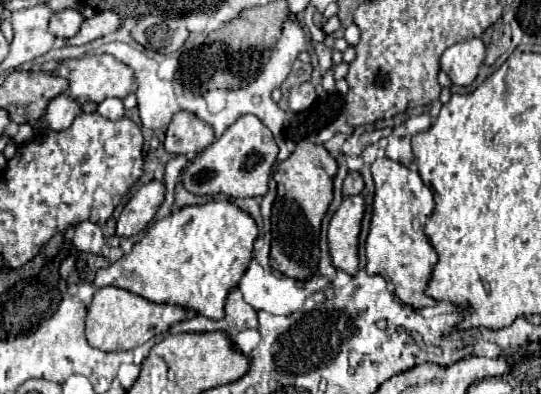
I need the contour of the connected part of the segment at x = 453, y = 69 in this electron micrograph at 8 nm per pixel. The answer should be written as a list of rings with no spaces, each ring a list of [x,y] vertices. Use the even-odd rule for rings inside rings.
[[[468,39],[450,45],[440,59],[440,69],[452,79],[454,85],[472,85],[484,63],[484,43],[482,39]]]

